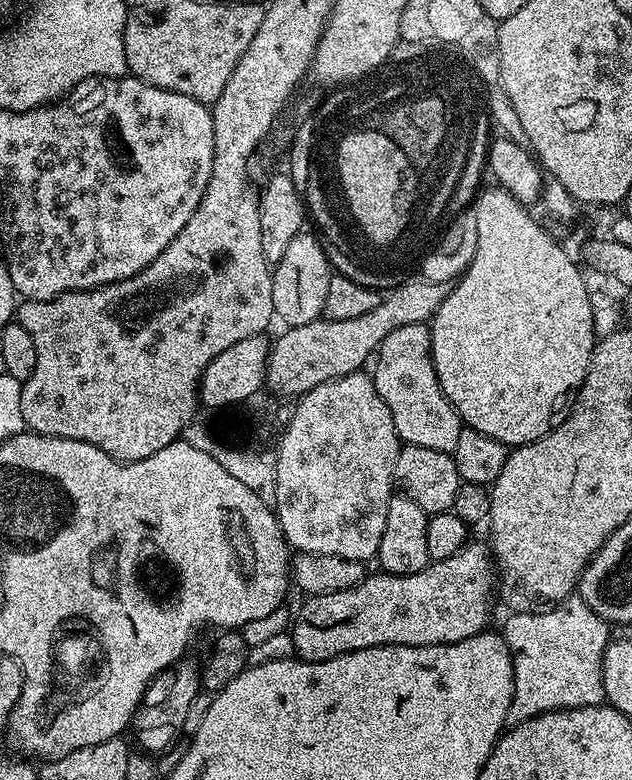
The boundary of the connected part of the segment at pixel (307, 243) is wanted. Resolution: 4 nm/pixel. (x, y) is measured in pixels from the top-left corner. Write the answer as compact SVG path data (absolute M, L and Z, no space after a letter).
M302 230L290 242L286 254L272 270L272 297L274 298L274 316L281 320L284 328L306 326L324 316L326 294L330 291L330 278L334 269L328 263L321 237L311 236L308 230Z

